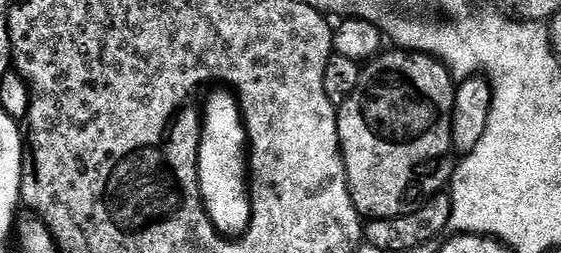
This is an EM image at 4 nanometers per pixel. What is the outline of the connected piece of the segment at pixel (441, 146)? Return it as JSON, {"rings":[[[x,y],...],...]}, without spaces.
{"rings":[[[395,48],[394,53],[383,51],[371,61],[361,66],[358,82],[352,95],[345,103],[337,106],[338,111],[338,145],[342,148],[342,162],[346,168],[348,191],[352,195],[352,203],[359,215],[366,219],[392,220],[394,217],[403,217],[411,212],[419,203],[425,202],[435,194],[441,194],[449,186],[451,176],[456,168],[454,154],[454,140],[452,139],[452,115],[454,114],[455,78],[449,69],[430,57],[427,53],[412,53],[405,49]]]}

